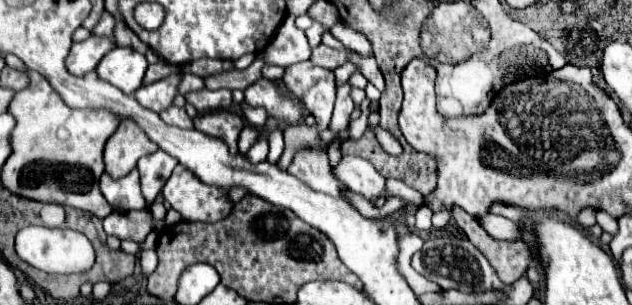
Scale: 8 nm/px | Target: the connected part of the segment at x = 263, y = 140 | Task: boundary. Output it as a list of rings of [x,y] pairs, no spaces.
[[[261,133],[261,135],[259,135],[259,139],[255,141],[255,145],[249,149],[247,157],[249,157],[249,161],[255,161],[255,163],[259,163],[259,161],[265,161],[265,159],[267,159],[267,151],[269,151],[267,133]]]

